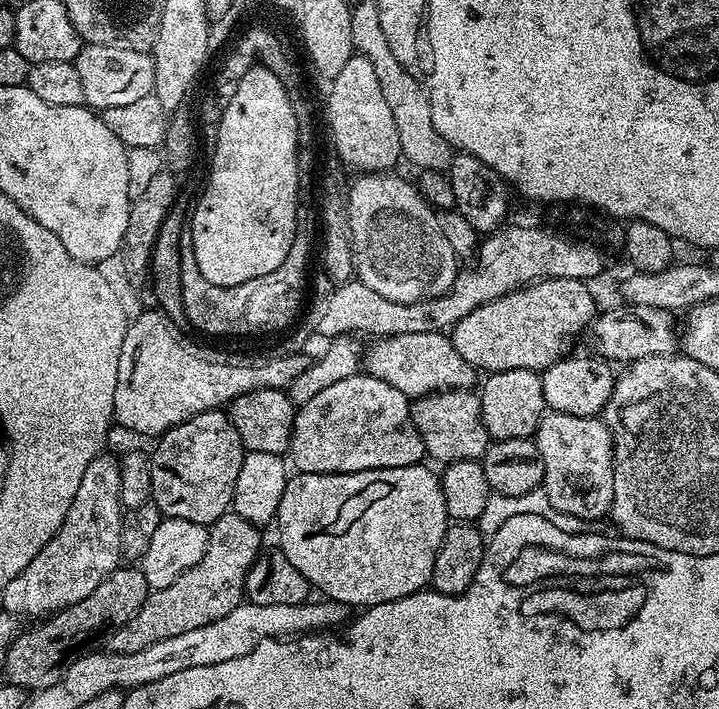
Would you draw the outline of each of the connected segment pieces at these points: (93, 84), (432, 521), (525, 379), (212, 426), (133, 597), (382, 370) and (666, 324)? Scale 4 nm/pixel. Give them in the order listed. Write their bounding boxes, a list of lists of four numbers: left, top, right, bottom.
[[74,44,154,110],[274,463,448,610],[479,368,546,440],[150,410,245,526],[3,566,150,690],[362,332,474,398],[590,306,678,362]]

